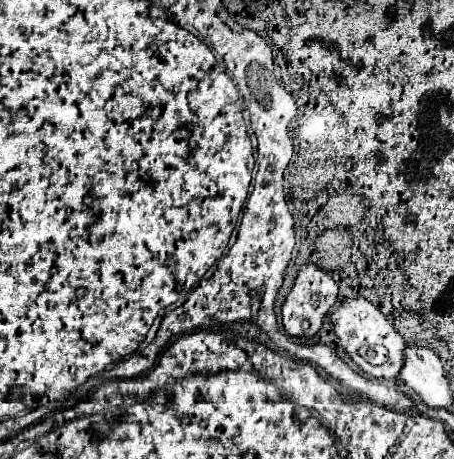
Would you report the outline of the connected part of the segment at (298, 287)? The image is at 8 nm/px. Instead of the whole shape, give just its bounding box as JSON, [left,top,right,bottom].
[282,265,338,339]

